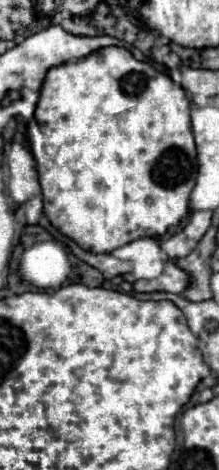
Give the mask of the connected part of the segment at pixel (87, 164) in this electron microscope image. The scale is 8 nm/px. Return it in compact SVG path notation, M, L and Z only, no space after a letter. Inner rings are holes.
M106 47L98 49L98 53L90 53L76 63L64 63L48 71L44 85L40 89L40 101L36 105L33 119L27 124L27 134L32 142L31 151L36 161L37 173L42 197L44 197L44 213L48 221L66 237L74 239L82 249L92 253L110 253L130 241L142 237L154 237L166 233L170 227L178 225L188 215L190 191L196 181L198 165L196 165L196 145L190 129L190 101L186 91L176 85L168 75L154 69L150 63L134 59L134 55L124 47Z

